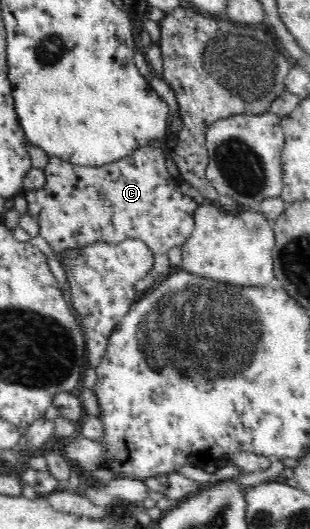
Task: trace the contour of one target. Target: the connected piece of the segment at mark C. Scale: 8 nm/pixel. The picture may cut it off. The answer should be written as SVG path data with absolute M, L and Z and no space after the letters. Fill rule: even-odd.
M153 145L140 147L131 155L101 167L79 166L50 156L48 164L43 169L46 175L43 187L25 191L28 202L27 212L37 219L39 234L47 240L57 257L63 250L74 250L95 242L114 244L129 238L145 242L153 252L155 264L143 279L135 283L135 290L137 292L149 290L173 270L167 254L169 249L183 245L195 227L193 215L195 215L197 203L181 192L176 178L165 166L167 158L159 146Z

